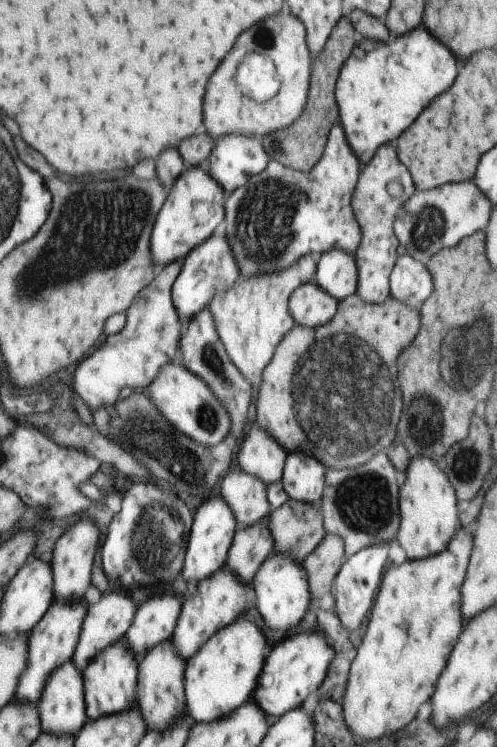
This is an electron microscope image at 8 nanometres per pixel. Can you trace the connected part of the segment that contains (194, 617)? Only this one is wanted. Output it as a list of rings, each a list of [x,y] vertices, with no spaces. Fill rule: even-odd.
[[[225,566],[215,570],[209,578],[201,580],[197,584],[196,593],[183,603],[183,612],[180,614],[175,634],[172,635],[173,646],[177,648],[179,656],[187,661],[191,660],[203,648],[203,644],[215,635],[215,632],[227,627],[227,624],[231,624],[233,620],[243,615],[247,600],[246,592],[247,586],[243,586],[239,578],[233,572],[229,572]]]

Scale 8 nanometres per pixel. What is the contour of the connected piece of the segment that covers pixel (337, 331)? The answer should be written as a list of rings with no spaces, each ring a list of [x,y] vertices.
[[[355,293],[338,301],[336,317],[320,329],[295,324],[291,332],[286,332],[287,336],[283,335],[283,344],[279,344],[275,360],[267,363],[267,372],[262,372],[263,388],[259,388],[255,400],[255,424],[287,448],[287,452],[313,456],[323,468],[357,468],[375,454],[388,452],[397,438],[397,410],[401,408],[397,354],[413,340],[417,326],[419,318],[415,308],[393,298],[381,304],[367,304]]]

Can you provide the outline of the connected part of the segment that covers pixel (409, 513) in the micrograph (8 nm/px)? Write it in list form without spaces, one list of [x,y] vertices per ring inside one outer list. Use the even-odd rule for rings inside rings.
[[[415,456],[405,468],[403,472],[401,482],[403,483],[402,488],[399,488],[399,546],[403,548],[403,552],[407,552],[407,560],[421,560],[423,558],[429,558],[429,556],[439,555],[450,544],[450,541],[455,535],[455,526],[457,526],[457,508],[455,508],[455,496],[453,496],[453,486],[450,484],[449,478],[446,476],[445,472],[441,472],[437,466],[437,462],[431,460],[431,458],[425,458],[425,456]]]

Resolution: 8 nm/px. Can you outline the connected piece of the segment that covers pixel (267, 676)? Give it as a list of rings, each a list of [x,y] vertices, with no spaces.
[[[319,630],[285,638],[267,656],[262,670],[263,676],[259,676],[259,688],[255,688],[253,700],[271,720],[279,718],[293,708],[301,707],[301,702],[307,698],[307,694],[311,694],[323,682],[331,658],[333,658],[333,650],[327,644],[323,632]]]

